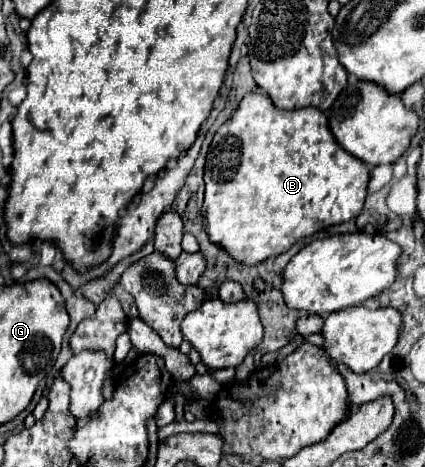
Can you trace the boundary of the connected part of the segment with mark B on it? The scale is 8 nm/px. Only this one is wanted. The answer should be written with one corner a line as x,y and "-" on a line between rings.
249,92
239,102
231,120
227,120
207,152
205,164
205,202
203,218
209,240
233,252
243,264
259,264
269,256
287,252
297,240
323,228
349,222
361,214
371,172
355,156
337,148
329,132
329,120
319,108
281,110
263,92

